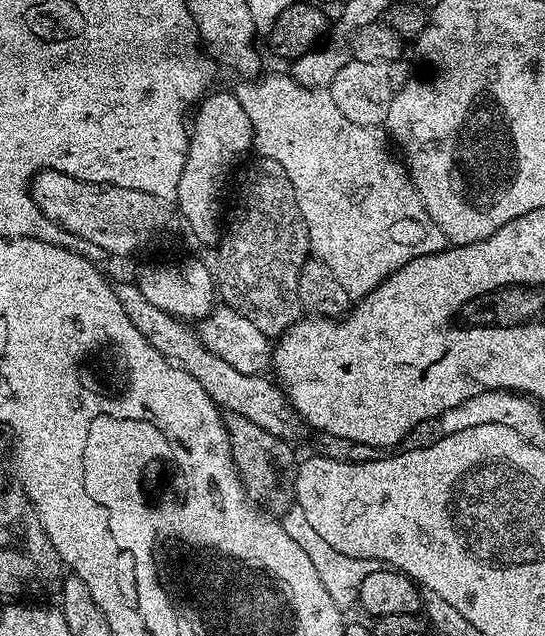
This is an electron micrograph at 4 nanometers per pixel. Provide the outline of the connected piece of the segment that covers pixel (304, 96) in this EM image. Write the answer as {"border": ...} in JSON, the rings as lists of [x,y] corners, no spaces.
{"border":[[[285,72],[282,73],[274,73],[271,77],[262,75],[257,79],[239,80],[238,89],[233,90],[233,95],[240,103],[240,107],[244,109],[244,115],[248,115],[248,119],[252,123],[252,131],[254,132],[253,148],[255,150],[259,149],[257,152],[263,157],[276,159],[288,173],[288,179],[291,180],[292,188],[296,193],[296,203],[299,204],[300,214],[302,214],[304,223],[307,225],[308,239],[310,240],[313,256],[330,268],[332,275],[336,275],[340,287],[344,287],[347,295],[351,299],[366,297],[381,281],[388,279],[388,275],[392,275],[400,267],[404,267],[404,263],[408,263],[417,257],[439,253],[440,250],[447,248],[448,242],[444,231],[440,231],[440,227],[436,227],[436,223],[432,223],[432,219],[422,202],[422,197],[410,181],[410,175],[405,164],[396,156],[391,142],[384,137],[384,131],[376,127],[364,130],[361,125],[352,123],[352,119],[344,119],[344,115],[336,107],[336,103],[331,99],[326,89],[305,89],[293,77]]]}

